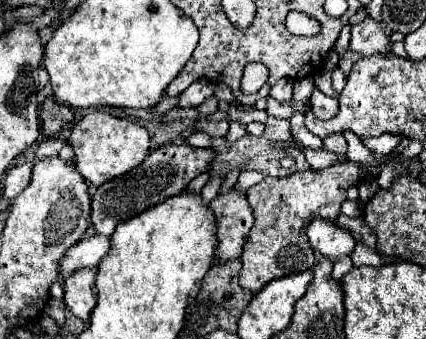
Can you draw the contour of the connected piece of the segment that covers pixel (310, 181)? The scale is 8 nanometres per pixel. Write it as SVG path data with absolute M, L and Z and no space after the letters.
M345 160L335 162L325 170L309 168L285 178L265 178L263 182L251 186L247 190L247 196L253 204L255 224L241 254L243 268L239 284L255 294L271 280L309 270L315 264L315 256L305 236L305 228L317 216L337 218L341 214L341 204L347 200L347 188L377 178L387 162L389 160L379 160L377 166L361 166L353 160Z

